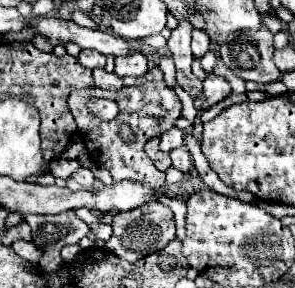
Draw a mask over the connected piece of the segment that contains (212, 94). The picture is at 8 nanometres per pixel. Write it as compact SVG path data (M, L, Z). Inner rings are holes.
M208 74L202 84L204 93L202 110L210 110L214 104L218 104L220 100L224 100L232 92L230 84L224 78L214 76L214 74Z

